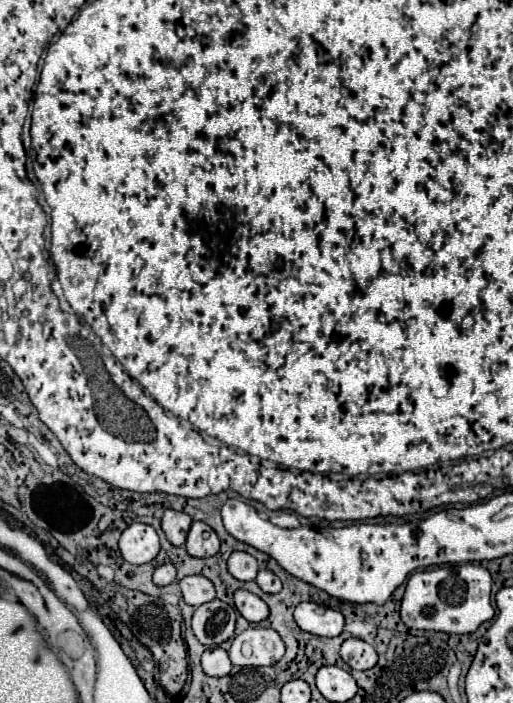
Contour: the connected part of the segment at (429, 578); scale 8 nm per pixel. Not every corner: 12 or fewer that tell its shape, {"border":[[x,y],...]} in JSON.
{"border":[[479,565],[417,571],[401,599],[409,629],[473,633],[493,619]]}

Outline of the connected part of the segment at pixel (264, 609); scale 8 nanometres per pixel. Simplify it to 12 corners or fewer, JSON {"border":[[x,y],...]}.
{"border":[[235,591],[237,611],[251,623],[269,615],[269,607],[251,591]]}

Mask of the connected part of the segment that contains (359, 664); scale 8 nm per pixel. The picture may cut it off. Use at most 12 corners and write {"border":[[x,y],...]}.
{"border":[[363,639],[343,641],[339,653],[359,671],[377,663],[377,653]]}

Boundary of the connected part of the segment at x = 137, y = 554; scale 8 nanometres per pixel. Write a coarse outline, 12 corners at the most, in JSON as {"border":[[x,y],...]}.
{"border":[[131,523],[119,539],[119,551],[133,565],[159,553],[151,525]]}

